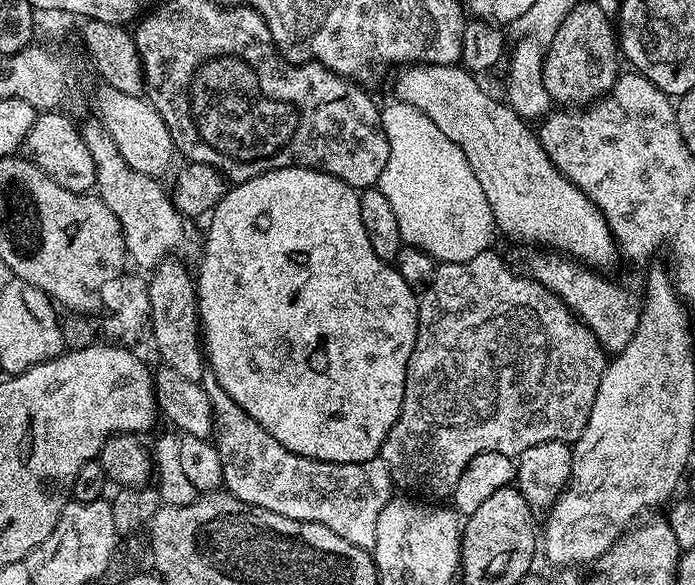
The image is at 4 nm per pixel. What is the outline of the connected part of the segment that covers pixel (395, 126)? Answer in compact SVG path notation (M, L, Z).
M391 102L384 104L380 110L380 121L390 146L390 158L386 158L386 170L380 175L379 190L386 194L386 202L394 209L398 218L400 239L405 245L421 248L425 254L440 264L461 264L470 262L470 258L478 258L478 254L489 251L493 247L492 232L494 221L490 202L486 202L486 194L482 194L482 186L478 178L474 178L474 170L470 170L470 162L466 162L466 154L426 114L414 106Z

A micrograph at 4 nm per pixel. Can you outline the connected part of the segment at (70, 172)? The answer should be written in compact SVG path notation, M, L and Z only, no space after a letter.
M44 110L39 113L30 126L30 134L26 134L23 155L37 164L39 168L58 186L62 186L71 192L88 194L96 188L96 167L94 158L82 138L78 124L75 124L68 116L63 116L60 110Z

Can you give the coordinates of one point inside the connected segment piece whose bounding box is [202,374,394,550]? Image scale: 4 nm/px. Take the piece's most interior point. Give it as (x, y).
(347, 498)

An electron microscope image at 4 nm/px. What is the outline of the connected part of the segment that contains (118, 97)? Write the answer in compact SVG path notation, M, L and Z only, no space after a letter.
M103 90L96 96L98 118L114 138L118 152L134 169L147 176L163 177L163 172L172 164L174 145L172 135L158 110L141 95L122 94L122 90Z

